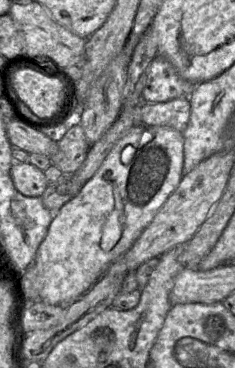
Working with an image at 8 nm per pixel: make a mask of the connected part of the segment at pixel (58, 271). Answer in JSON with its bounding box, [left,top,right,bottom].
[34,123,183,305]

